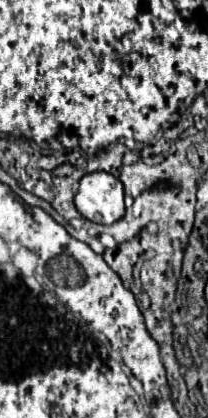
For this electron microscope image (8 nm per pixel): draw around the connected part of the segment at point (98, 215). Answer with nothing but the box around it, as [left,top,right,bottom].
[75,172,125,224]

